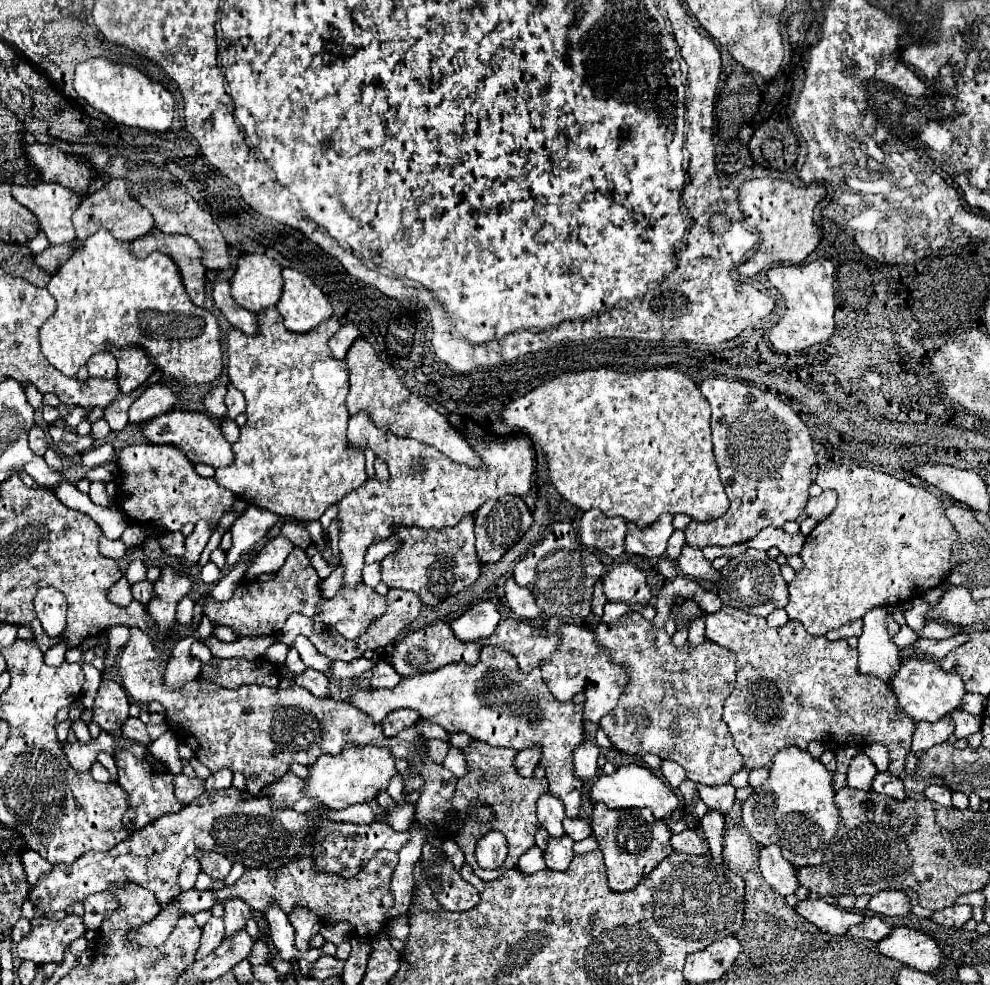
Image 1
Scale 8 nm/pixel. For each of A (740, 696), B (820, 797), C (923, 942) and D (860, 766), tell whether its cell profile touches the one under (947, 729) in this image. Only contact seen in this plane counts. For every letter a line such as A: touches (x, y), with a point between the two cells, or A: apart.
A: touches (912, 735)
B: apart
C: apart
D: apart

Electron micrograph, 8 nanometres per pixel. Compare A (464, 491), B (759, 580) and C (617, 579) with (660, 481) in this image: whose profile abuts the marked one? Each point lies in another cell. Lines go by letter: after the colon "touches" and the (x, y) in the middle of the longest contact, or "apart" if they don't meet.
A: touches (527, 436)
B: apart
C: apart

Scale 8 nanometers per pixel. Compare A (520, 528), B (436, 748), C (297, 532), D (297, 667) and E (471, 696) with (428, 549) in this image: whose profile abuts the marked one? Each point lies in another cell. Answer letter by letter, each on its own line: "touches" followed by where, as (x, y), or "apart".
A: touches (475, 541)
B: apart
C: apart
D: apart
E: apart

